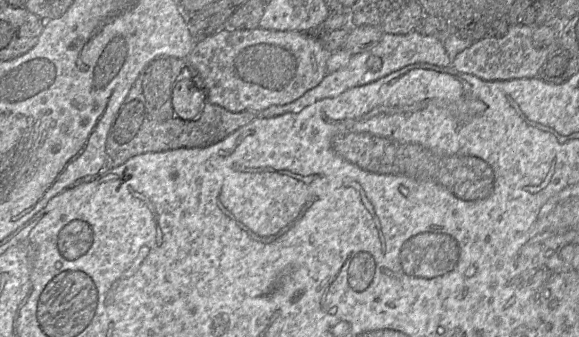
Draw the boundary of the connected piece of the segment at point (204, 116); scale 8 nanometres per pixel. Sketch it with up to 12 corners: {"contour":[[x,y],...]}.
{"contour":[[156,57],[111,127],[104,169],[207,147],[256,119]]}

